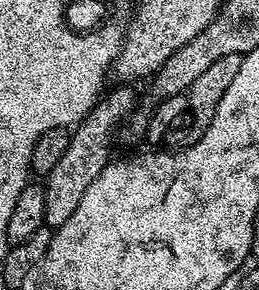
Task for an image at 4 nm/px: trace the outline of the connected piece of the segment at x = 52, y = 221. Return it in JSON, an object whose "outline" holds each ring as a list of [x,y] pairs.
{"outline":[[[111,87],[90,109],[90,113],[70,132],[68,150],[64,150],[60,162],[56,162],[54,169],[44,177],[45,227],[51,230],[64,226],[64,222],[68,222],[68,218],[72,218],[76,206],[80,206],[80,198],[84,198],[84,190],[88,190],[88,186],[92,186],[92,178],[96,178],[96,174],[100,174],[100,170],[104,170],[104,166],[112,159],[110,143],[116,140],[116,129],[131,115],[136,104],[136,96],[134,100],[134,92],[130,89],[133,87],[118,87],[122,88],[112,89],[113,87]]]}

